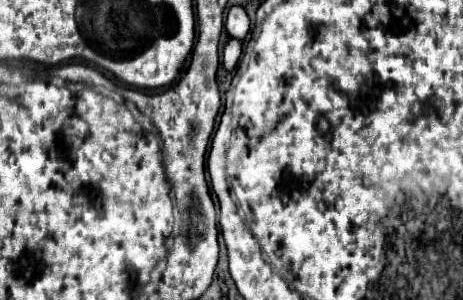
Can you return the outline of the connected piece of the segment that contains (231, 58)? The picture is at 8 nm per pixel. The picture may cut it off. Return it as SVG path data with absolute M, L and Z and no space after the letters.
M230 39L228 45L224 47L224 67L228 71L232 71L238 63L240 55L242 55L242 41L240 39Z

